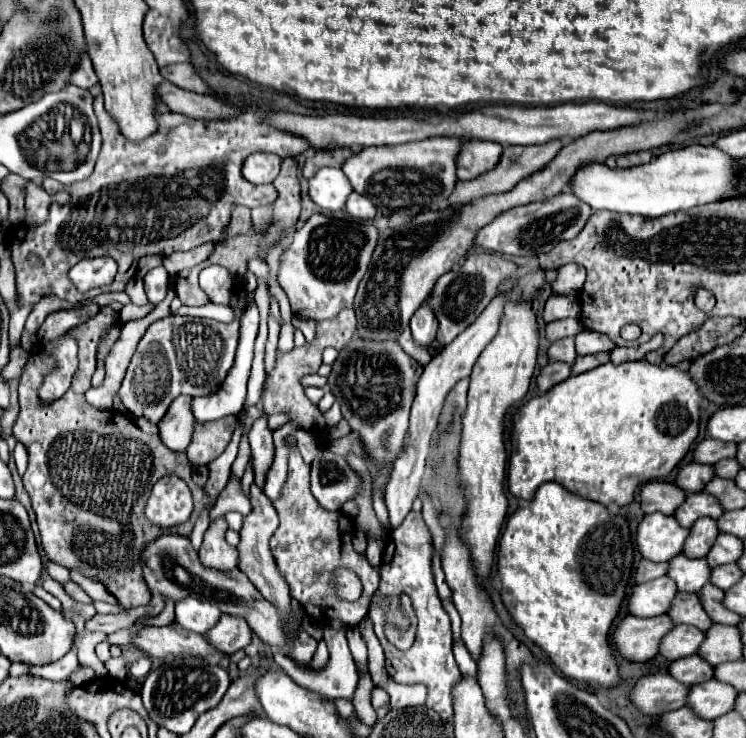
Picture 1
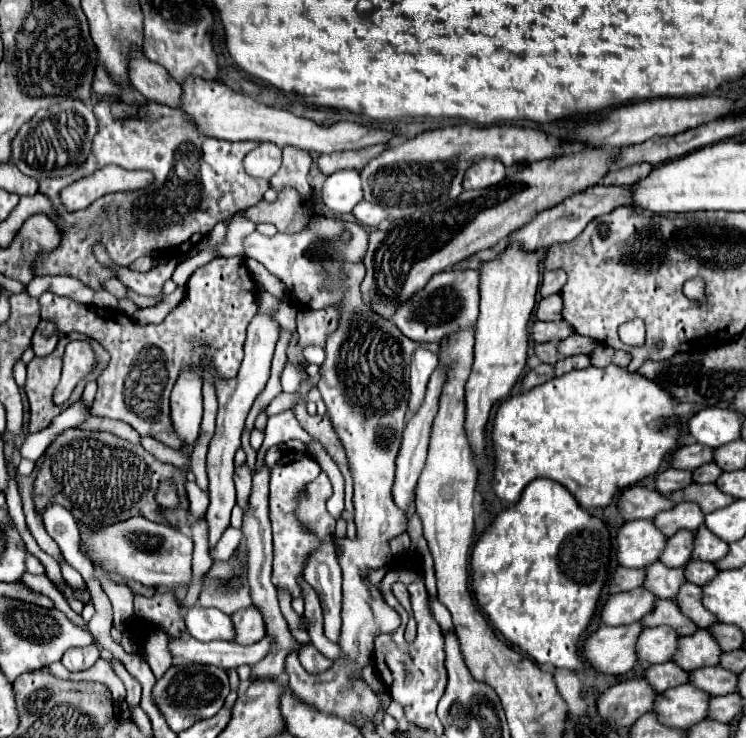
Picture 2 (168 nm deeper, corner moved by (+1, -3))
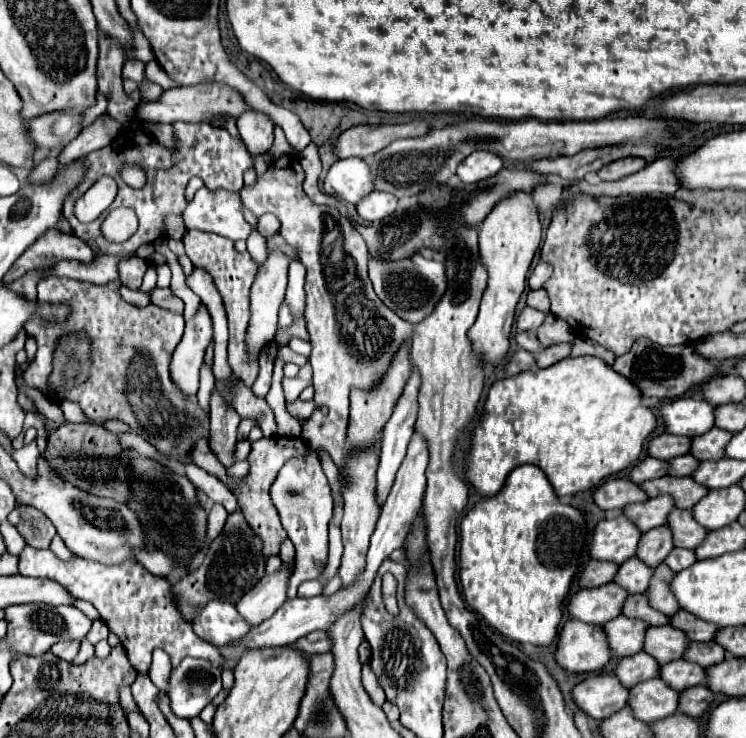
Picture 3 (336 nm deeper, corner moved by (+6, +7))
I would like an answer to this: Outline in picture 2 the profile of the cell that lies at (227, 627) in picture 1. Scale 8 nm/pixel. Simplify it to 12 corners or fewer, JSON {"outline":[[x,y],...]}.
{"outline":[[254,607],[234,613],[234,643],[256,643],[266,635]]}

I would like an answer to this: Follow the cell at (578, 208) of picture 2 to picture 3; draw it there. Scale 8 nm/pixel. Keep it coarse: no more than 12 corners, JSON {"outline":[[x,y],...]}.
{"outline":[[659,157],[629,177],[577,181],[561,197],[667,193],[679,189],[675,157]]}

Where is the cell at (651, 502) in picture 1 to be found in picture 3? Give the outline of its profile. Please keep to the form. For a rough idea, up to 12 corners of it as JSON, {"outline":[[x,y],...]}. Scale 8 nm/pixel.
{"outline":[[607,479],[593,493],[599,509],[647,501],[629,479]]}

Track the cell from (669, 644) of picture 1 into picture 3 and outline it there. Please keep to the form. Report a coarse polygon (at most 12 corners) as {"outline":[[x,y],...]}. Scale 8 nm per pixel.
{"outline":[[621,615],[603,629],[615,657],[643,649],[643,621]]}

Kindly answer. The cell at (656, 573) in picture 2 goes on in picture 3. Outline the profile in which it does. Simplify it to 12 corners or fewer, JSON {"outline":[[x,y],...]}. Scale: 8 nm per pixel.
{"outline":[[637,557],[621,563],[613,583],[645,593],[653,569]]}

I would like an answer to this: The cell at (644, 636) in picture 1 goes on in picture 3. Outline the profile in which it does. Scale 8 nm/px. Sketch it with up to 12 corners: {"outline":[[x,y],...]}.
{"outline":[[569,619],[555,661],[571,673],[611,659],[601,625]]}

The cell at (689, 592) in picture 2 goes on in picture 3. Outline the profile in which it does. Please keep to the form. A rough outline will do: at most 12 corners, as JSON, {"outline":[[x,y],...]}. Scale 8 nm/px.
{"outline":[[661,563],[653,569],[649,605],[665,615],[679,611],[669,591],[673,571]]}

